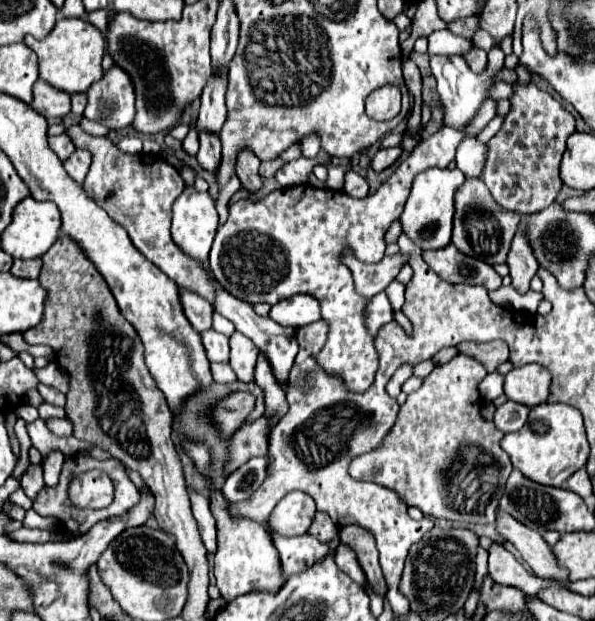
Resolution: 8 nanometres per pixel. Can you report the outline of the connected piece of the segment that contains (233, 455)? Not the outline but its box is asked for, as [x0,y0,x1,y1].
[225,416,269,476]

